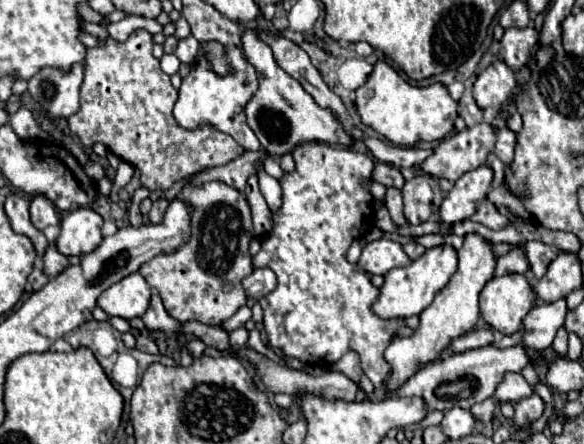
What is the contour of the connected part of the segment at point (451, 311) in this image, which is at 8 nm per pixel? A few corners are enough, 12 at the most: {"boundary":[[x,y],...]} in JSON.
{"boundary":[[465,234],[457,272],[385,350],[385,398],[479,318],[497,256]]}

